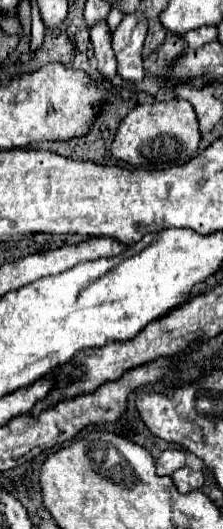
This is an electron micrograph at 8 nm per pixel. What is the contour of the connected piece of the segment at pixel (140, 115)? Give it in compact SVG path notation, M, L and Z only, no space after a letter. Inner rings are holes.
M170 98L170 100L154 100L152 104L138 104L132 108L124 120L120 122L114 142L112 142L112 156L128 162L132 166L164 166L164 164L182 164L188 162L200 142L198 120L194 108L188 100Z

